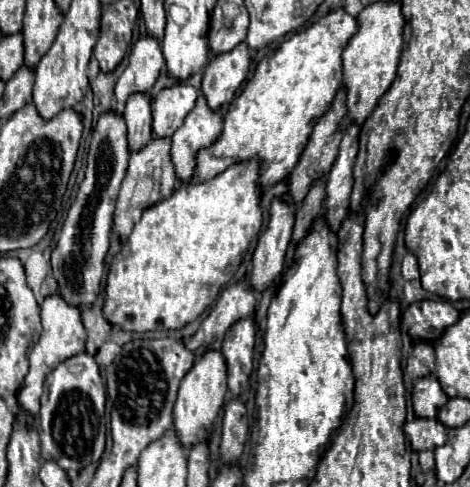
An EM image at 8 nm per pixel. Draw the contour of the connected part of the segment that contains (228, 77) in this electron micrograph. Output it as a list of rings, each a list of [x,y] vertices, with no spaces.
[[[245,42],[237,44],[231,52],[209,58],[201,90],[213,110],[219,110],[223,104],[233,100],[237,88],[247,78],[249,64],[251,56]]]

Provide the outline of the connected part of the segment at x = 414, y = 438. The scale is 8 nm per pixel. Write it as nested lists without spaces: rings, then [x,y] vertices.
[[[415,418],[413,422],[404,425],[403,431],[415,452],[435,450],[437,446],[443,446],[447,440],[447,428],[441,426],[441,422],[429,418]]]

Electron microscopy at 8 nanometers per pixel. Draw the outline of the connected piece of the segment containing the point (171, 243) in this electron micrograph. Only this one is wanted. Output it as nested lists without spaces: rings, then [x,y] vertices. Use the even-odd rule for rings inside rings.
[[[259,160],[237,162],[207,182],[181,186],[173,196],[145,210],[129,242],[123,242],[121,252],[109,262],[103,318],[129,332],[175,330],[199,318],[217,300],[221,288],[231,282],[251,240],[261,230],[263,214],[259,208],[257,178]]]

